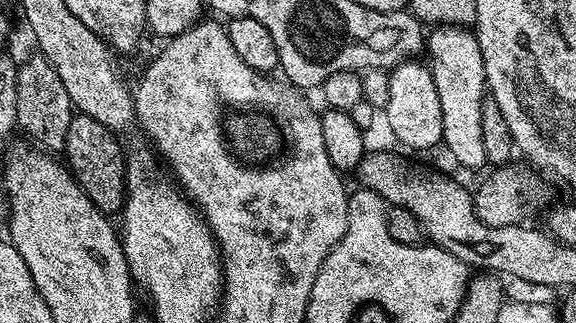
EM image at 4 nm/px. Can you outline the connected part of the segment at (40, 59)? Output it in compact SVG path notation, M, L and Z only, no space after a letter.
M41 55L30 57L18 65L18 82L16 83L18 98L16 99L17 126L22 128L35 140L43 150L58 153L66 145L68 125L76 116L71 106L68 92L60 81L60 76L53 70L46 58Z

